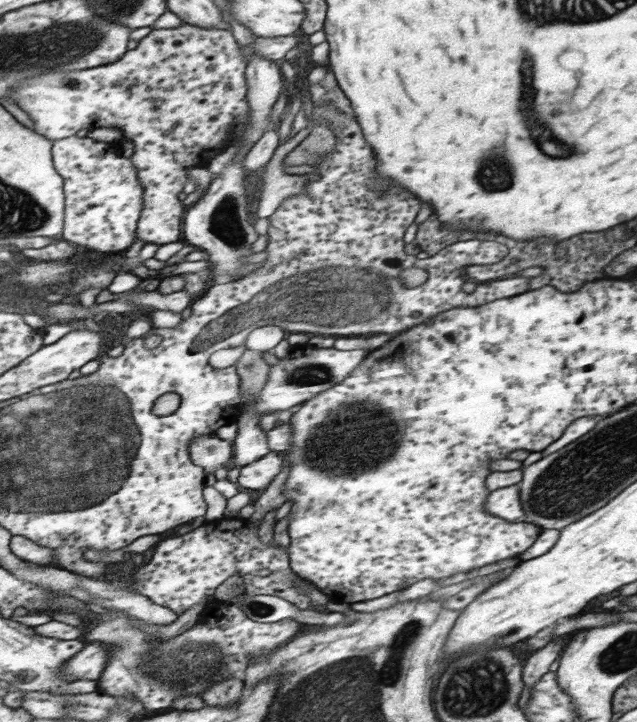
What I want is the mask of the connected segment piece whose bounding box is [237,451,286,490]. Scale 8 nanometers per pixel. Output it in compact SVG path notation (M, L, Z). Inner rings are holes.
M271 451L257 463L241 467L237 483L244 489L265 489L283 470L286 464L283 455L277 451Z

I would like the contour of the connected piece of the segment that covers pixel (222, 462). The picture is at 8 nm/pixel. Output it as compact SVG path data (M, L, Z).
M215 434L201 435L191 443L191 459L211 475L217 468L232 466L233 441L221 440Z

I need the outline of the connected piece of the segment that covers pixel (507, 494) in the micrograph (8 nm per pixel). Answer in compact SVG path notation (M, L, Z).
M517 485L505 486L490 492L484 504L487 511L499 519L518 523L525 519L525 512L519 502L519 488Z

